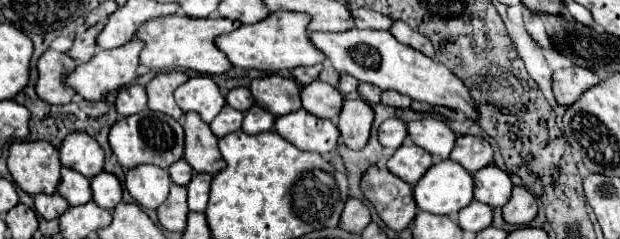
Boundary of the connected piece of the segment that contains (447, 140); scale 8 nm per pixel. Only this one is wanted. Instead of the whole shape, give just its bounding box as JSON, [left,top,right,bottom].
[407,116,455,158]

